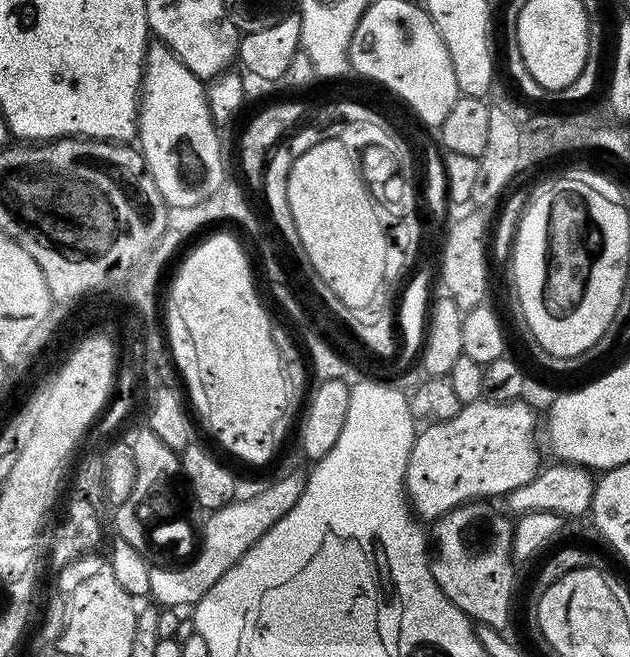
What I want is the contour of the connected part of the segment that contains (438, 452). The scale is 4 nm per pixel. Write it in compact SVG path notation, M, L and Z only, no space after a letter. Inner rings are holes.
M479 398L472 403L465 403L461 407L458 414L454 414L454 418L450 418L450 422L438 422L437 424L429 424L417 435L415 442L412 443L410 450L410 458L408 459L408 469L404 475L404 486L408 494L409 501L415 515L421 521L435 522L441 516L445 516L447 512L453 508L459 508L461 504L469 503L473 498L488 498L484 496L500 496L513 492L518 486L526 486L526 482L530 482L540 471L542 461L540 461L540 448L536 445L536 416L533 405L523 402L501 402L499 400L489 400L487 398Z

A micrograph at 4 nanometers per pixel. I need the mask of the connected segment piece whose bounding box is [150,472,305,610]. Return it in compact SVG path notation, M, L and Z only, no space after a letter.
M292 472L289 476L274 481L269 488L254 493L249 500L237 498L226 506L209 511L208 521L204 524L204 541L198 544L200 553L185 568L151 569L151 599L156 599L157 601L153 601L165 609L180 610L183 604L195 606L208 593L210 586L214 586L214 582L218 582L218 578L222 578L222 574L226 574L226 570L239 562L246 550L250 550L250 546L254 546L258 538L262 538L266 530L270 530L270 526L278 523L296 505L298 498L304 493L304 482L303 475Z

